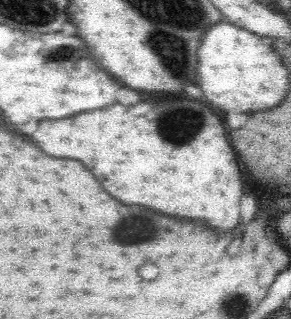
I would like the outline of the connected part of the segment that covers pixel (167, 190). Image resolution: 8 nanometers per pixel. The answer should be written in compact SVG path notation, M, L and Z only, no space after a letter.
M158 96L158 108L156 108L156 102L140 102L128 110L124 110L122 104L110 105L108 108L104 107L96 109L90 112L83 112L78 116L72 116L72 118L61 118L60 120L44 120L40 122L38 130L34 132L34 142L36 146L40 146L42 150L46 150L48 156L54 156L54 158L72 158L72 160L80 160L82 164L86 164L86 168L90 172L94 172L94 176L98 178L98 182L102 184L102 188L112 196L116 198L118 202L124 202L128 206L146 206L146 208L152 208L156 212L162 212L162 214L168 214L168 216L180 216L180 218L190 218L190 220L200 220L204 222L206 226L210 226L212 230L216 232L228 232L232 228L236 228L238 220L240 220L240 198L245 194L246 190L243 188L244 182L242 181L242 172L240 171L240 162L237 158L237 154L229 141L229 135L226 135L226 124L224 116L215 111L208 103L200 104L200 102L194 102L193 98L189 97L176 97L162 100Z

